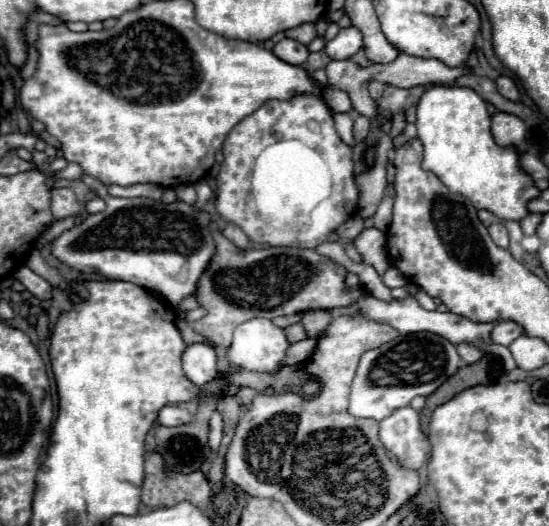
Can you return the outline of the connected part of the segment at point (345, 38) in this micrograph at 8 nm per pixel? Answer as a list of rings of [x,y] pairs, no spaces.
[[[356,26],[342,28],[334,40],[326,44],[326,54],[332,60],[346,60],[354,56],[362,48],[362,34],[356,30]]]

